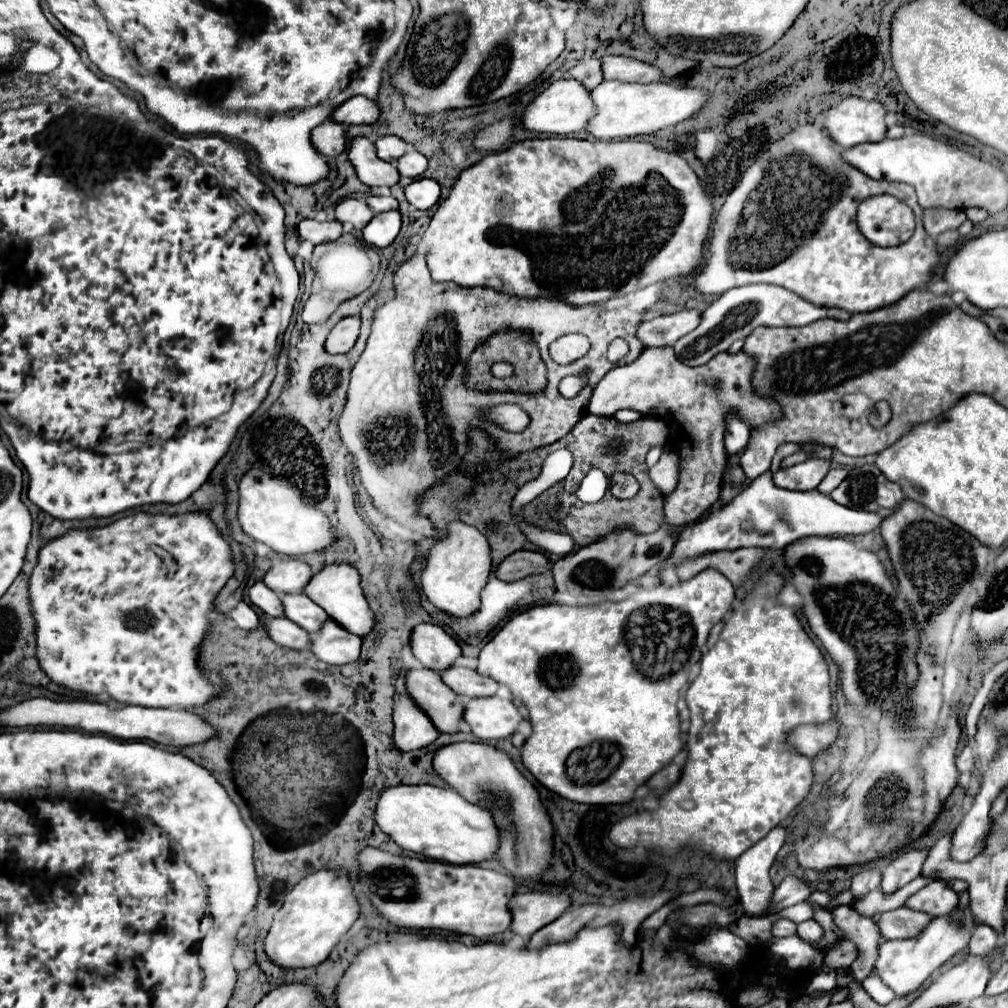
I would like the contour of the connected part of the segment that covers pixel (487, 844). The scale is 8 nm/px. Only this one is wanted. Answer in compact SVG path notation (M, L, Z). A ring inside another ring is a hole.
M397 785L387 789L377 803L375 811L377 825L401 847L413 853L419 853L427 859L445 861L451 865L477 865L497 857L499 845L499 825L493 821L489 809L465 801L455 789L435 787L435 785Z

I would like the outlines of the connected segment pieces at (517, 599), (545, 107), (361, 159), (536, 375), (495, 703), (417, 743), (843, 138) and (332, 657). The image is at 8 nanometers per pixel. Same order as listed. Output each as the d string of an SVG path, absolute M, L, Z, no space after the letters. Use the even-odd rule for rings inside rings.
M491 571L489 575L489 583L485 585L485 589L481 591L481 609L475 611L471 617L453 617L453 615L447 615L443 611L439 611L437 607L431 607L431 603L427 599L421 599L421 605L427 609L427 613L439 621L441 625L447 625L453 629L453 633L463 639L465 643L479 643L485 639L485 635L489 635L491 631L497 629L497 625L501 623L501 619L505 617L505 613L511 613L515 611L517 607L531 607L531 605L537 605L537 603L545 603L545 601L551 601L551 595L553 595L553 577L551 573L541 573L541 575L529 575L525 579L519 579L515 583L503 583L499 585L499 579L495 577L495 573Z
M559 79L551 83L543 93L539 93L533 103L527 105L523 113L523 125L537 133L571 135L583 131L585 125L589 125L589 117L593 117L593 113L597 113L597 109L593 109L591 91L577 79Z
M357 137L351 141L349 161L355 167L357 177L369 187L393 187L401 179L397 167L393 163L381 161L375 153L375 145L365 137Z
M497 333L497 335L493 335L485 345L481 345L477 349L477 353L473 353L469 357L467 375L469 375L467 377L469 387L471 389L481 389L481 391L497 389L497 391L537 393L541 387L545 387L545 365L539 357L539 351L537 351L535 343L529 341L529 337L525 337L523 333ZM499 359L507 359L515 367L515 381L511 381L511 389L509 389L509 381L489 377L491 365L497 363Z
M499 697L469 699L465 703L465 721L481 741L511 739L519 729L523 715L513 701Z
M403 689L395 695L393 723L395 747L401 751L427 747L439 737L439 731L429 719L429 715L421 707L417 707L417 703Z
M845 97L837 107L825 113L823 127L841 149L849 149L859 143L885 139L885 113L887 111L879 101Z
M327 621L323 629L313 635L311 651L329 665L347 665L361 655L361 637L345 631L335 621Z

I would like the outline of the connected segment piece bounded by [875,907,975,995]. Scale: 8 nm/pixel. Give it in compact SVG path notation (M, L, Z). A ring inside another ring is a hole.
M953 909L945 917L933 917L931 923L925 927L923 933L919 933L913 939L893 939L883 943L879 947L879 957L875 961L875 973L883 979L885 985L889 985L895 995L907 995L917 991L933 971L937 971L947 959L951 959L957 951L967 947L969 937L973 933L973 919L969 917L967 909Z

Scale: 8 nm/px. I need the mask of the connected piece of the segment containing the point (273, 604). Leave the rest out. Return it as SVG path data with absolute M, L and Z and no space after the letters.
M263 581L255 583L249 589L249 599L253 601L253 605L257 605L267 617L285 617L285 613L281 613L281 597L277 593L273 593Z

